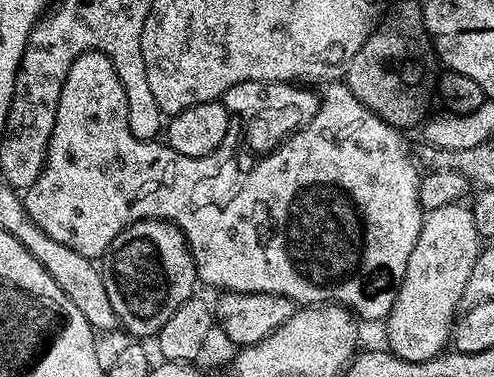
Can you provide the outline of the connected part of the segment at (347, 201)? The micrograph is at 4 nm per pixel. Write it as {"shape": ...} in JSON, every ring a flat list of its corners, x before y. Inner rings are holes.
{"shape":[[88,51,78,57,71,65,71,69,63,81,63,93,59,93,55,125,49,138,49,147,45,150,43,173,39,173,35,185,31,185,23,195,25,208,31,221,35,221,35,225,39,225,39,229,43,229,43,233,47,233,47,237,51,237,51,241,59,241,59,245,67,245,67,249,75,249,75,253,83,253,83,257,97,261,108,251,111,241,115,241,115,237,119,237,119,233,130,227,132,223,137,223,141,219,162,219,168,223,174,223,181,231,185,232,185,240,189,242,189,248,193,251,198,280,202,284,206,283,209,287,218,287,218,292,238,291,244,295,282,295,290,299,294,305,348,307,354,316,361,321,364,319,378,319,378,321,388,319,391,307,395,305,397,290,401,288,401,282,407,273,407,263,411,261,411,251,415,249,415,243,421,232,423,218,421,181,423,175,419,170,416,158,411,154,411,147,409,151,408,141,401,136,404,134,398,128,392,127,387,121,379,118,377,112,367,109,367,105,363,105,359,101,359,97,355,97,355,93,351,93,348,82,329,81,324,84,321,108,317,116,311,121,311,125,307,125,302,131,296,131,281,146,268,152,264,156,265,167,261,167,261,171,257,171,257,175,253,175,253,179,249,179,249,187,245,187,245,191,241,191,241,195,237,195,237,199,233,199,233,203,229,203,229,207,221,207,221,211,217,211,217,207,201,207,201,171,205,171,205,155,203,157,183,157,183,153,175,153,175,149,171,149,164,142,135,137,135,133,131,133,131,125,127,125,128,112,127,93,123,89,123,81,119,81,119,73,111,60,98,51],[258,200,266,209,262,211,261,215,266,211,269,212,269,217,275,215,275,219,279,221,279,227,281,227,281,231,271,241,271,245,267,245,269,241,263,241,263,231,261,231,261,239,257,239,257,231,253,231,253,203,258,203]]}

